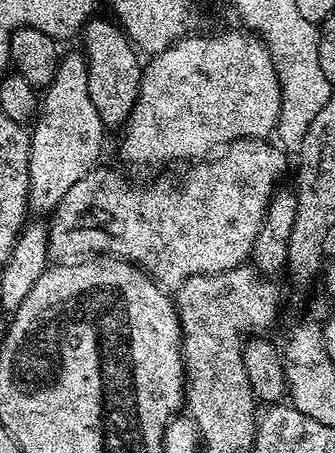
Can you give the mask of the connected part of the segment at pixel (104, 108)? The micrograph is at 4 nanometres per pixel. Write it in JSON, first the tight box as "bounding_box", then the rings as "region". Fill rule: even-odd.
{"bounding_box":[82,18,142,129],"region":[[[93,18],[84,25],[84,48],[82,55],[88,62],[88,81],[90,82],[90,102],[94,102],[94,110],[98,110],[98,118],[102,118],[105,129],[123,129],[129,114],[134,110],[134,102],[140,89],[142,60],[135,44],[115,19],[99,20]]]}

